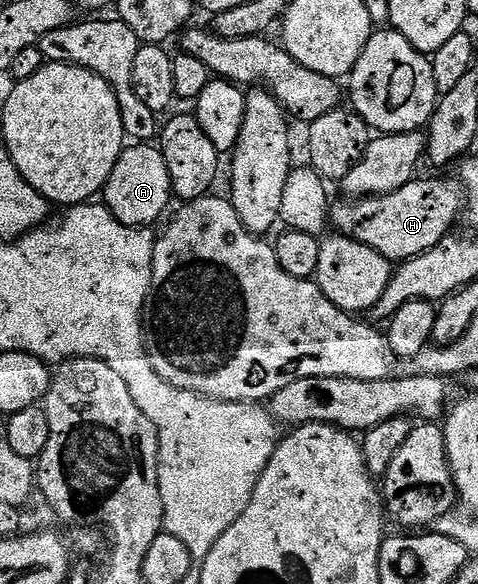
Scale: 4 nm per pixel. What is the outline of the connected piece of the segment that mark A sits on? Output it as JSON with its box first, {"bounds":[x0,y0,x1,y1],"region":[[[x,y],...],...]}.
{"bounds":[103,143,174,227],"region":[[[133,143],[121,152],[103,190],[103,204],[119,219],[119,223],[134,227],[153,227],[165,213],[169,201],[174,200],[171,187],[171,171],[167,171],[167,159],[153,143]]]}

